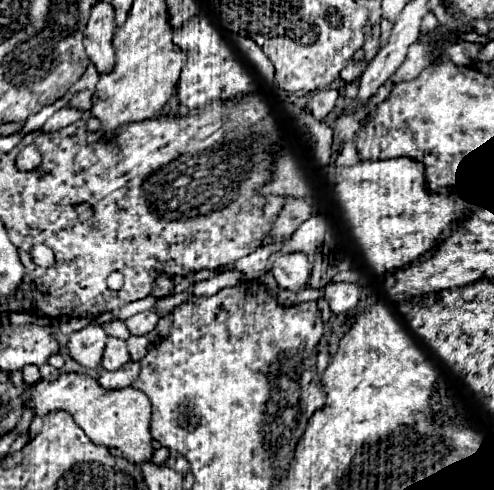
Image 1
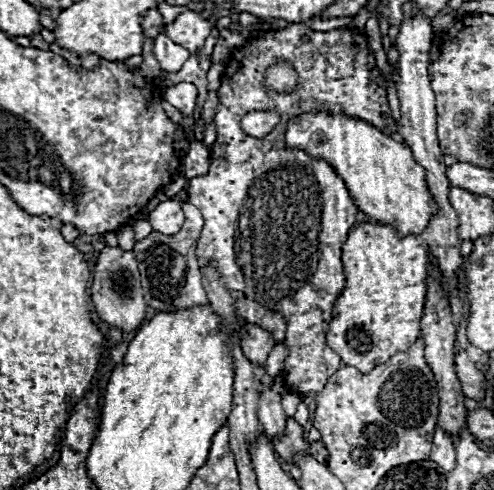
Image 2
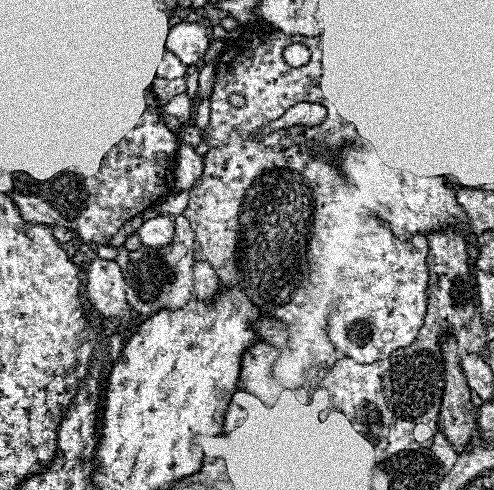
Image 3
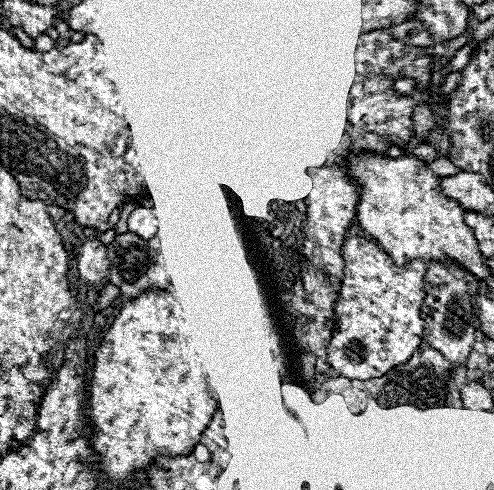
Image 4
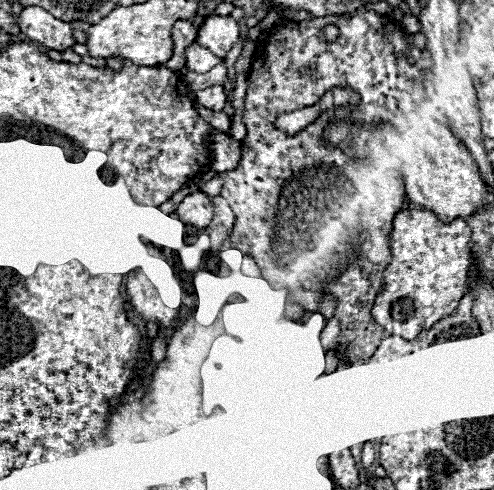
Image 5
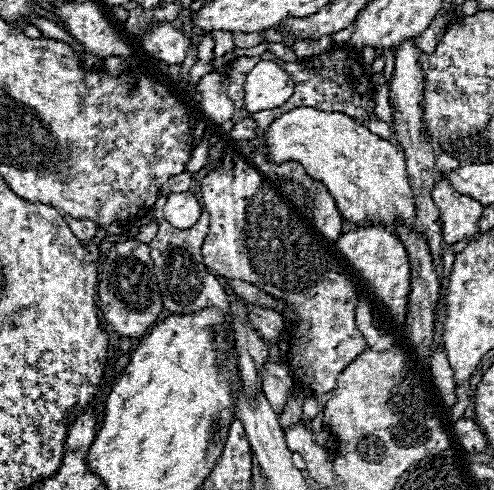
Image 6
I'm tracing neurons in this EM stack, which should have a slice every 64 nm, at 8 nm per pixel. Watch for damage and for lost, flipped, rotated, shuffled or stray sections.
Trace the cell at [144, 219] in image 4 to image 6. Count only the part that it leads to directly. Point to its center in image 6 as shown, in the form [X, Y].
[183, 209]

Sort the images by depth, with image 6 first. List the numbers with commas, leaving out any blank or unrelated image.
6, 2, 5, 3, 4, 1

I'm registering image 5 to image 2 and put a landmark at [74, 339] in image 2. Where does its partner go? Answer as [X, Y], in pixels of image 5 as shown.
[112, 345]

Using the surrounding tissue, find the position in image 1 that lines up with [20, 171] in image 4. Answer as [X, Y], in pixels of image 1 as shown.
[303, 415]

